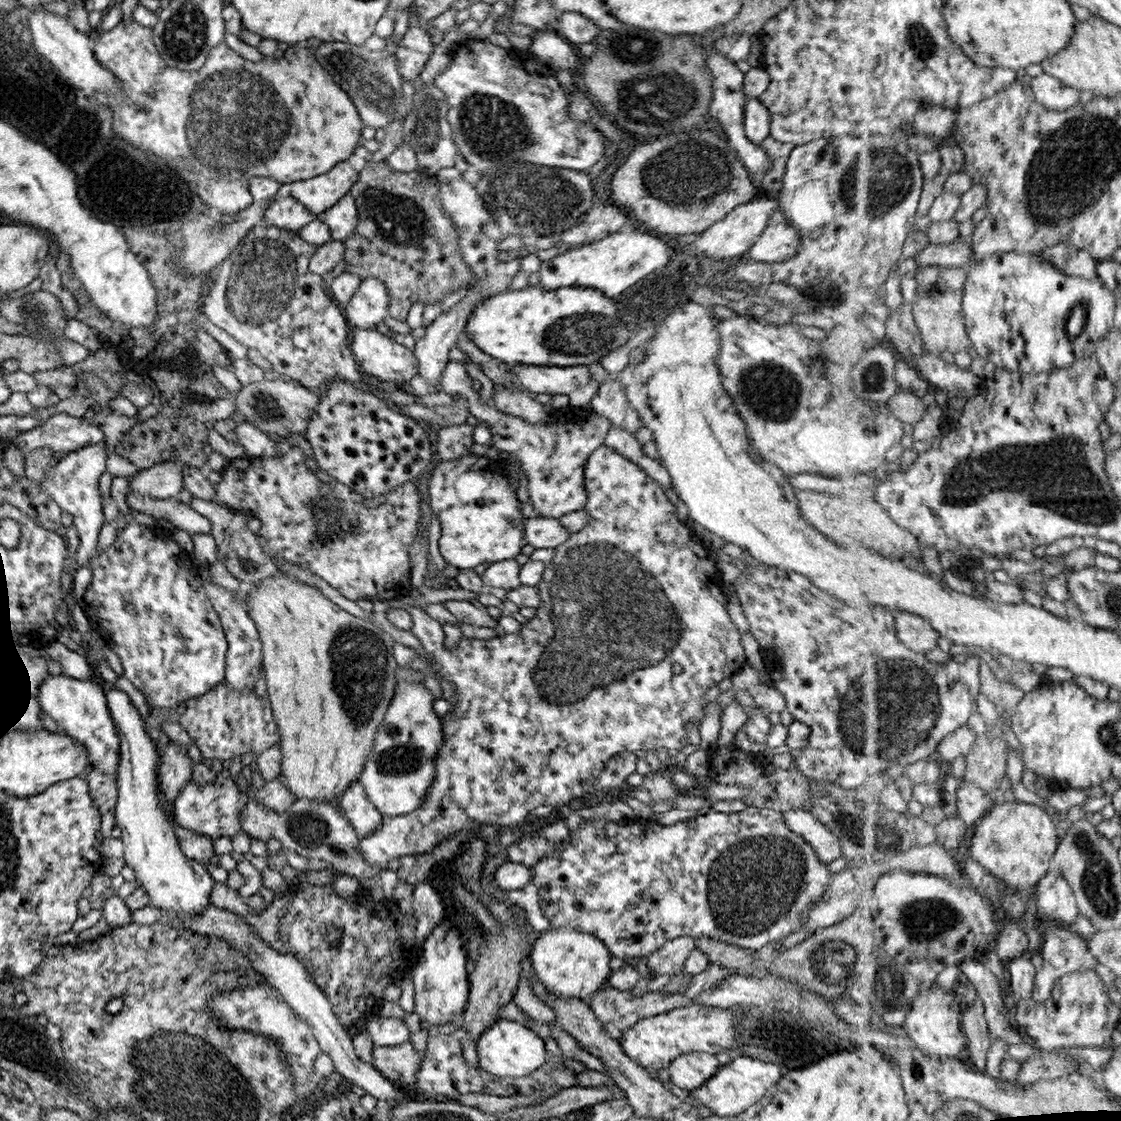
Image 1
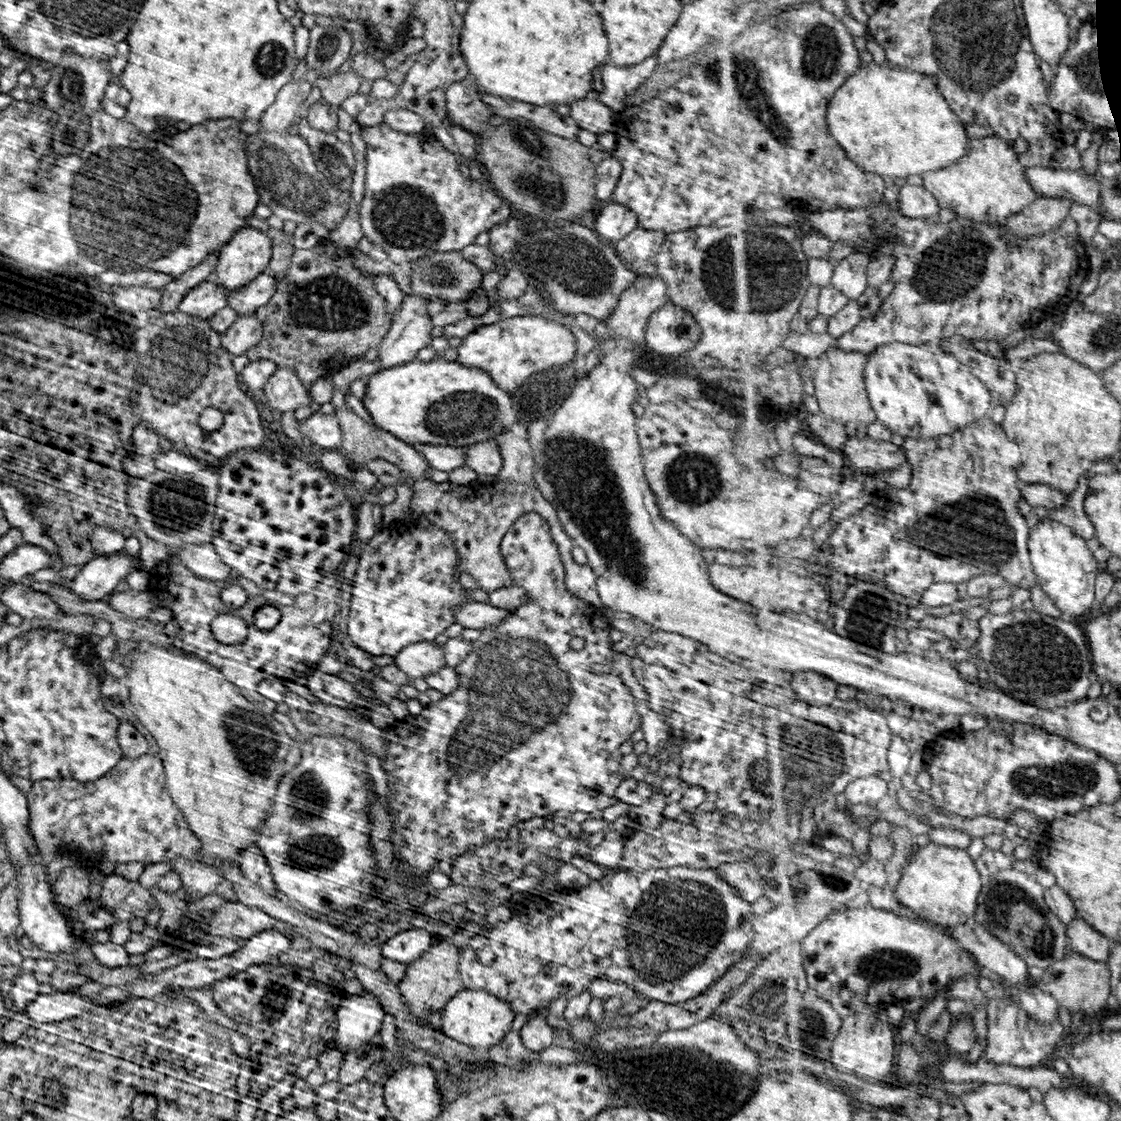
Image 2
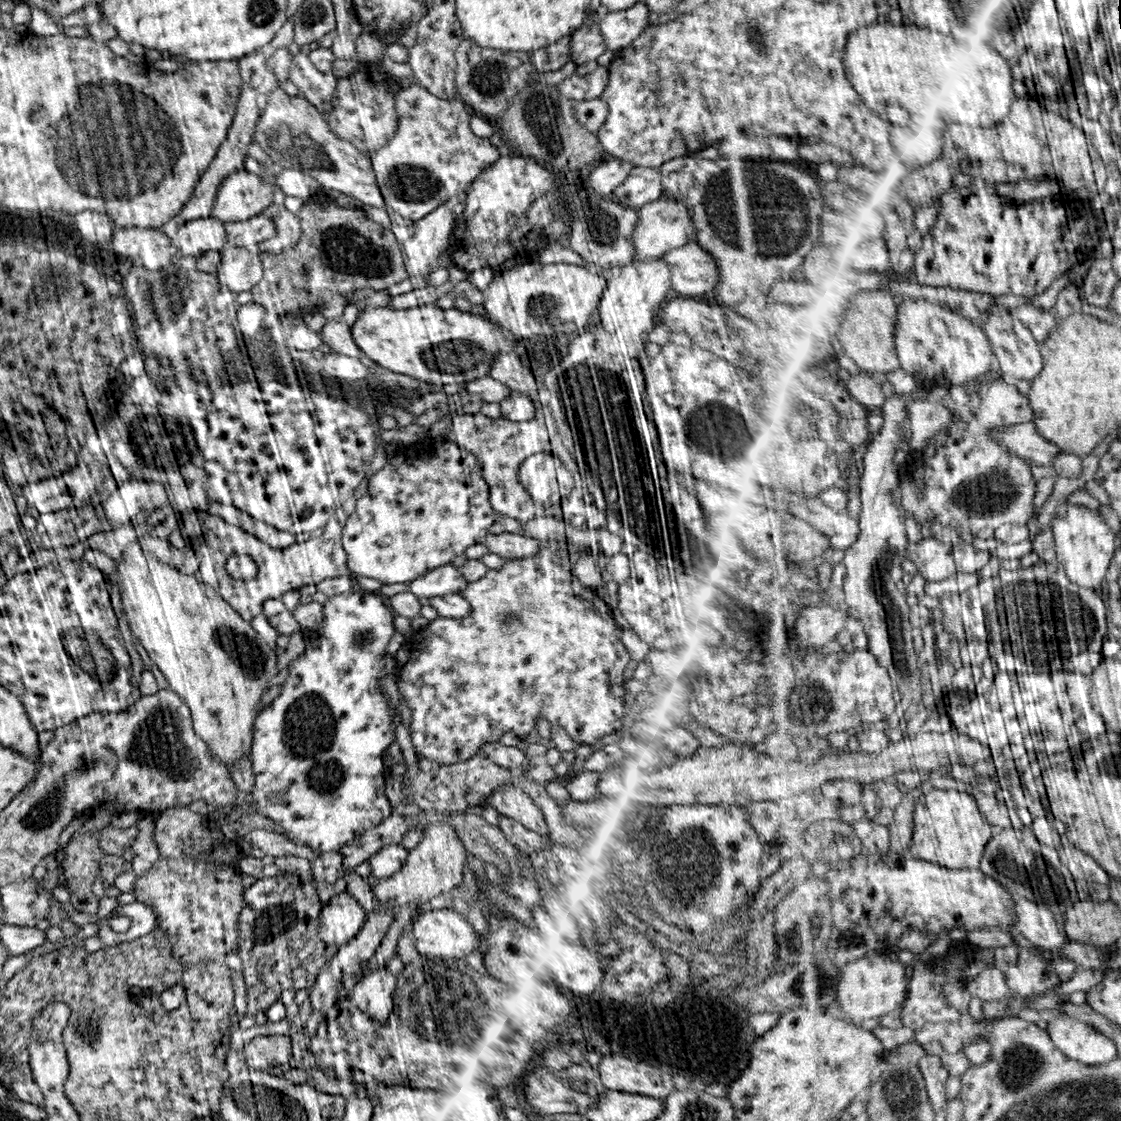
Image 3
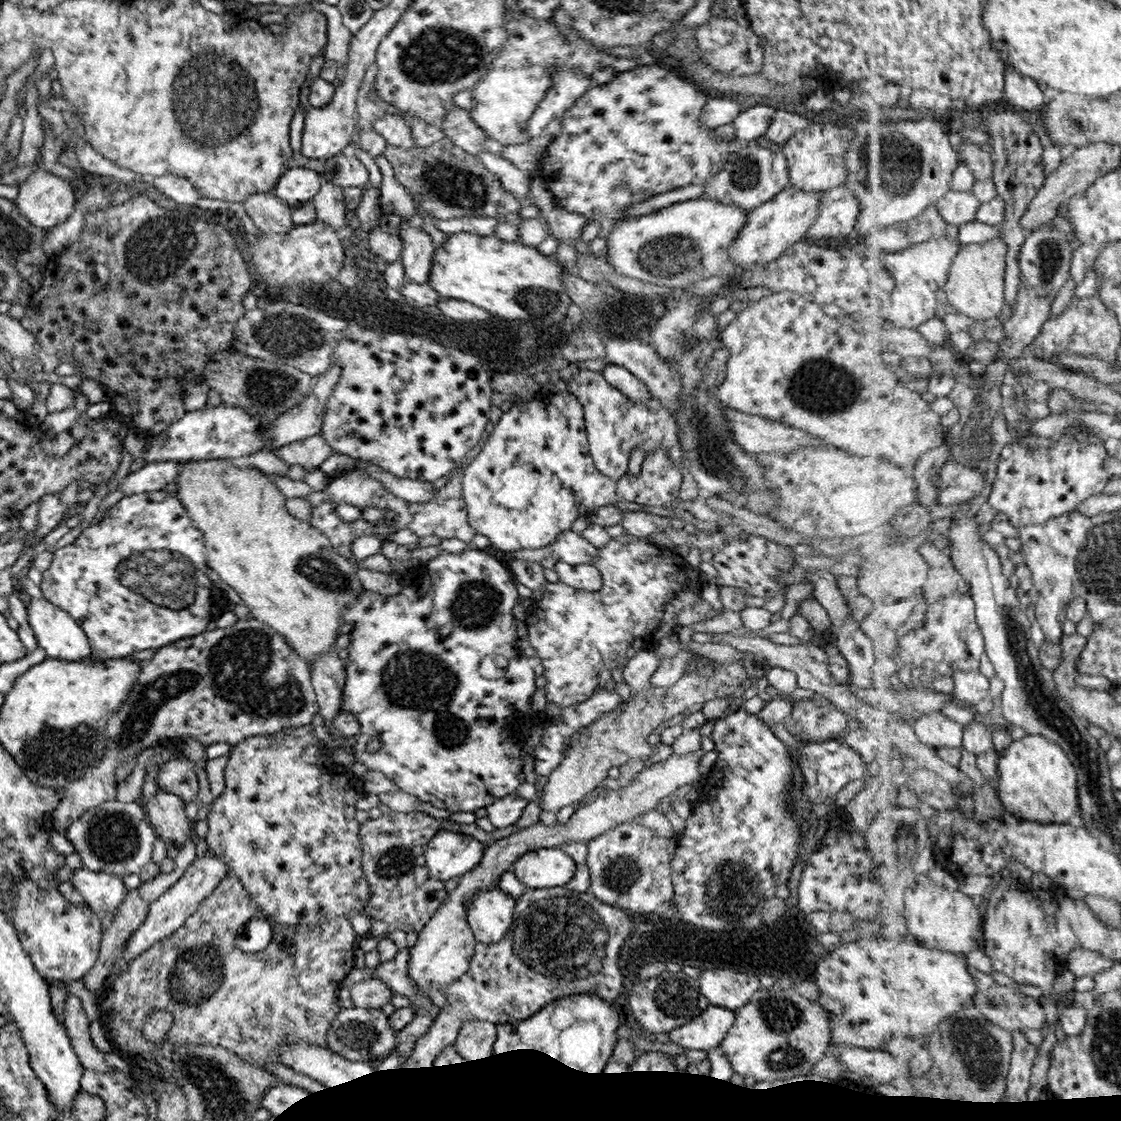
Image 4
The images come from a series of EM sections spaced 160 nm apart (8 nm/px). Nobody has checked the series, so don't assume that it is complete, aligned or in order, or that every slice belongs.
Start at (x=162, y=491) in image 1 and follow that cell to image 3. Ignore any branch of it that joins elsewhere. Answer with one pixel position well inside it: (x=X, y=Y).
(x=129, y=497)

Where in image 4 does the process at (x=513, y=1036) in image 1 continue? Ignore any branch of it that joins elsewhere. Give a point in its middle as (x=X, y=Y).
(x=490, y=915)

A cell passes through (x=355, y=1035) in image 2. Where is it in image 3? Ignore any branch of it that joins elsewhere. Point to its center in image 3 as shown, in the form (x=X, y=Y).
(x=338, y=922)

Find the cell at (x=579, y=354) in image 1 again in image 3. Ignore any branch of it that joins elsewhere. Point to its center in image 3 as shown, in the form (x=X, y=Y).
(x=445, y=347)

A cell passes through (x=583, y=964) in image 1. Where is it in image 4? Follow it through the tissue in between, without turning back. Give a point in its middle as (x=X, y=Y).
(x=544, y=868)

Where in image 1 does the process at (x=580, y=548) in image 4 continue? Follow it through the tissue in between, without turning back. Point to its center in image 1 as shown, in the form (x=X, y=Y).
(x=505, y=574)

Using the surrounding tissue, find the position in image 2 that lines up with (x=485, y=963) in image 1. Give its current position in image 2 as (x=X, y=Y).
(x=403, y=1027)

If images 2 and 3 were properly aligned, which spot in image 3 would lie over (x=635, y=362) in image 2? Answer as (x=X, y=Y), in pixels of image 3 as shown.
(x=644, y=303)

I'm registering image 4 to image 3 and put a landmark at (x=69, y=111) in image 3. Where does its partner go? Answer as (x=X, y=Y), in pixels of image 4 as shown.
(x=177, y=72)

